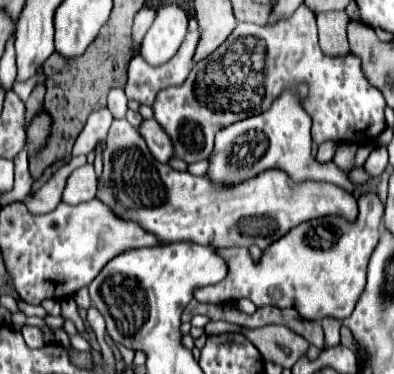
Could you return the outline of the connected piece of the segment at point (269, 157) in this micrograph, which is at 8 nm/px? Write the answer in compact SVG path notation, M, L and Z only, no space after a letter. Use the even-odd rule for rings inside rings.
M299 84L297 94L283 92L279 100L273 102L273 106L259 114L251 116L247 120L239 120L215 136L215 148L213 158L209 156L209 168L205 176L215 184L239 184L247 178L253 178L265 170L279 168L293 182L305 182L305 180L325 180L331 184L337 184L345 188L347 192L353 192L357 188L355 182L349 180L349 174L331 164L319 164L311 156L311 118L305 114L303 106L299 104L299 98L307 96L307 84ZM239 160L239 166L235 164Z

